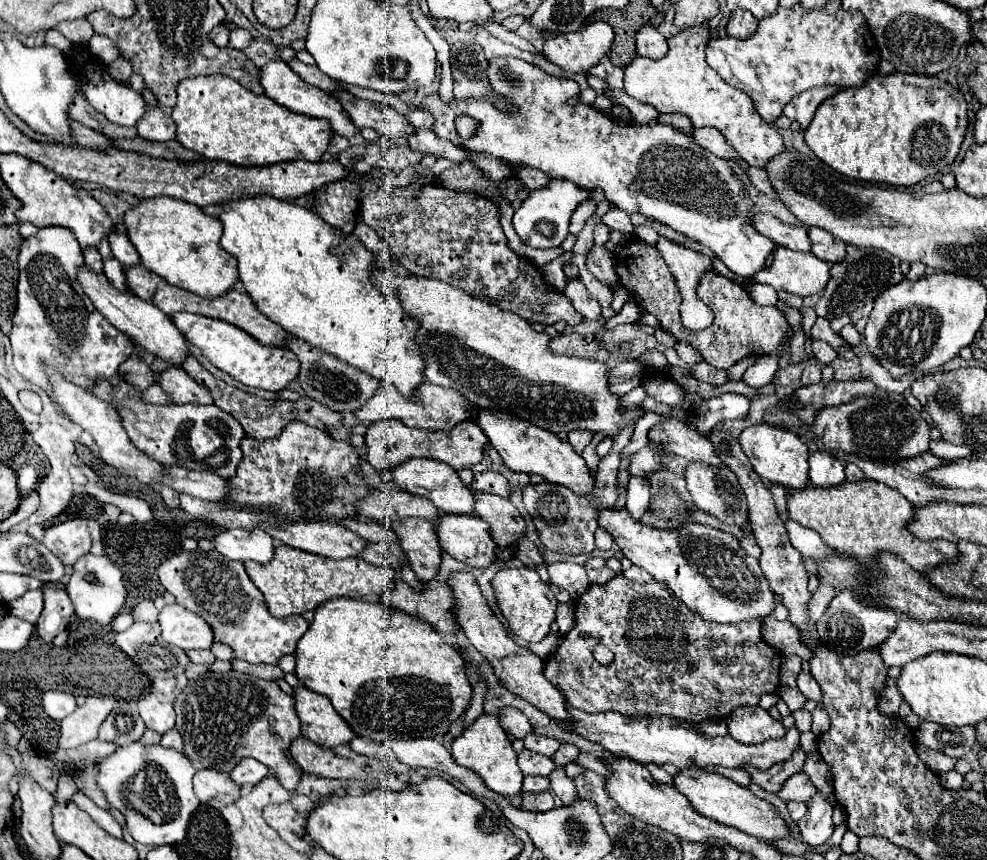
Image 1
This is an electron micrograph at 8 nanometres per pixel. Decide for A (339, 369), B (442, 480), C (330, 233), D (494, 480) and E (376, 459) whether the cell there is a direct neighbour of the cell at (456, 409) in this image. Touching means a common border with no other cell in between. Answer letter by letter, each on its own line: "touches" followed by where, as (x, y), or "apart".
A: touches (367, 399)
B: apart
C: touches (399, 390)
D: apart
E: touches (416, 427)

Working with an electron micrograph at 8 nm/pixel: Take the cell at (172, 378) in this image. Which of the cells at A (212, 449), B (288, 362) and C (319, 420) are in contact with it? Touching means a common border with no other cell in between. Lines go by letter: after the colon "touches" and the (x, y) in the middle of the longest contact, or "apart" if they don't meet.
A: touches (191, 403)
B: apart
C: touches (198, 383)

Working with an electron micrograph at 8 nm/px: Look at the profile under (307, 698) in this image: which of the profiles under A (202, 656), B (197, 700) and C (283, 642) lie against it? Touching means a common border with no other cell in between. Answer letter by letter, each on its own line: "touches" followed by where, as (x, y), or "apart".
A: apart
B: touches (297, 715)
C: apart

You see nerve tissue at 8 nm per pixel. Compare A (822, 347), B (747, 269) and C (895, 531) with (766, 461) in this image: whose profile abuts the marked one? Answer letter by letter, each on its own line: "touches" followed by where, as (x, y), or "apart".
A: apart
B: apart
C: touches (798, 488)

